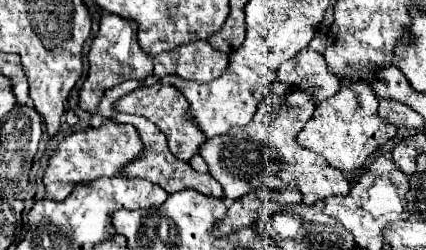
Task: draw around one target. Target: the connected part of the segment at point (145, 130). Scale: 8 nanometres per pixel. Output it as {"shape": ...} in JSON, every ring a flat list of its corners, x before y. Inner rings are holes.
{"shape":[[115,112,110,119,114,121,114,117,120,117,120,123,133,125,137,132,139,132,143,144,145,144,145,156,141,156,141,160,135,160,133,164,129,164,129,168,125,168,125,172,123,172,125,178,137,178,137,176,147,178,147,180,159,184,159,186,161,186,165,192,169,192,169,194,191,188,191,190,197,190,197,192,201,192,201,194,205,194,205,196,223,198,223,188,221,188,221,184,217,184,217,180,213,180,211,174,199,174,199,172,195,172,187,162,177,160,177,158,169,152,169,148,167,148,165,134,161,134,159,128,151,121,141,116,121,112]]}

